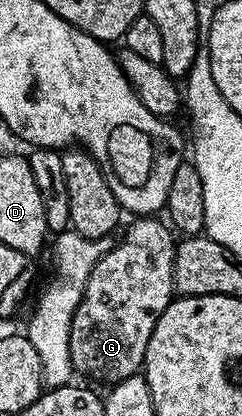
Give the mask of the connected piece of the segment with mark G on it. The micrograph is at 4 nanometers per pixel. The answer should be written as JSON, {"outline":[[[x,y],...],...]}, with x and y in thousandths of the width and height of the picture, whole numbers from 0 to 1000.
{"outline":[[[545,524],[508,577],[496,572],[475,594],[384,637],[384,656],[368,656],[335,733],[318,733],[285,791],[293,880],[322,899],[331,892],[438,925],[579,899],[616,810],[632,810],[665,752],[682,752],[727,707],[715,647],[731,575],[711,548],[661,526]]]}

